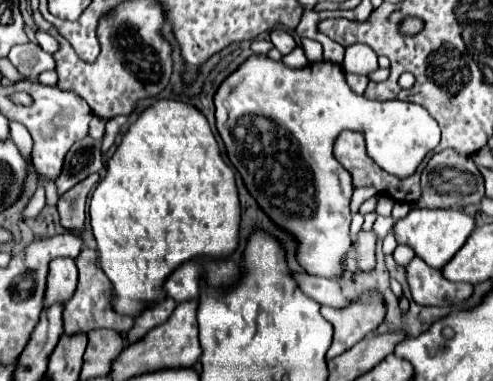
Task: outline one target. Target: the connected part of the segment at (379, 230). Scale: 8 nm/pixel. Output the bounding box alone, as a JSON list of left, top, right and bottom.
[373,217,395,239]

